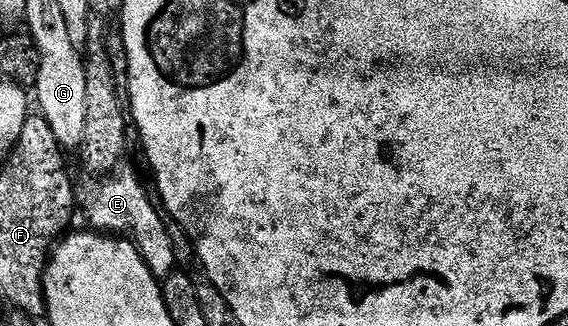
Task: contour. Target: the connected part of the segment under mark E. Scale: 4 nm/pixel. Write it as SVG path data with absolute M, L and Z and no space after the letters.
M123 165L121 168L107 173L101 180L95 181L98 182L95 186L88 187L83 194L81 191L80 206L81 209L82 206L86 209L86 218L94 225L91 227L93 227L95 231L126 232L122 230L130 230L131 235L129 234L129 237L132 239L134 245L138 247L140 256L148 264L148 268L154 273L155 278L161 280L175 273L176 270L176 266L174 266L174 238L170 235L170 230L166 227L167 219L164 217L163 211L156 205L152 194L152 199L150 199L150 194L146 191L145 184L138 179L137 172L134 171L132 167L125 166L126 165Z

